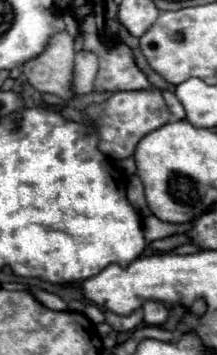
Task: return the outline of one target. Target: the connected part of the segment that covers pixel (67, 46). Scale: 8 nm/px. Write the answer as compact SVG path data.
M66 32L52 36L42 54L22 64L22 72L38 92L70 100L70 80L74 66L74 40Z

